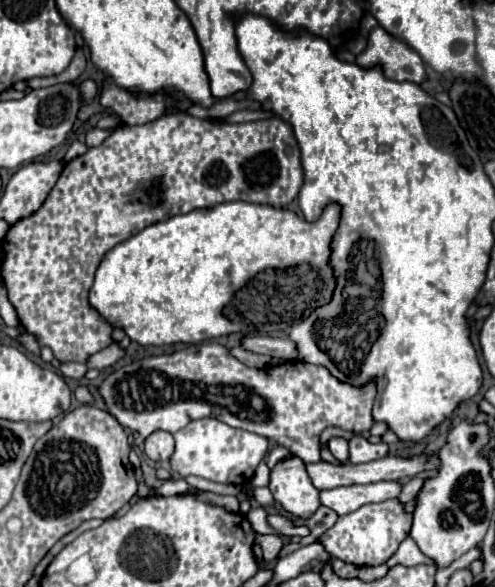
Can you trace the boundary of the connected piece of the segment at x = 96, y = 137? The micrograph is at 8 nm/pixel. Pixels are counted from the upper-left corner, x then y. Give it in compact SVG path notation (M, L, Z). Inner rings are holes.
M92 128L90 132L86 132L86 140L84 140L84 144L88 146L88 148L92 148L92 146L100 146L110 134L112 134L114 130L112 128L108 128L108 130L100 130L100 128Z

